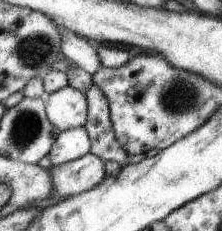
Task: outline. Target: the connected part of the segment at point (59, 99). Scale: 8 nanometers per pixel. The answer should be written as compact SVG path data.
M70 85L47 95L48 118L61 131L83 127L88 120L88 101L86 95Z

